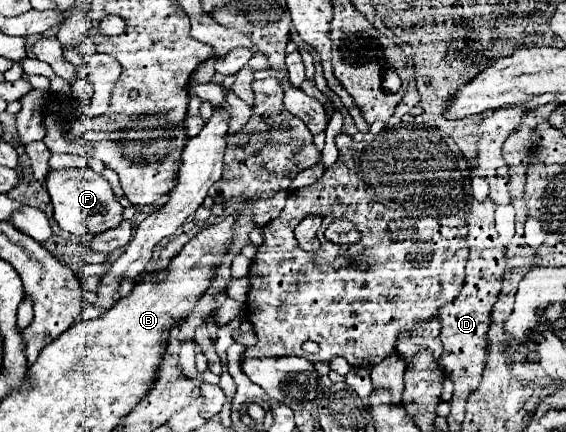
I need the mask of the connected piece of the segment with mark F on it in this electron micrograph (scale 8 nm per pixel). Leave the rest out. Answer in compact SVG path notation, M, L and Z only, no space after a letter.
M89 167L49 171L47 179L45 179L45 189L49 191L49 197L51 197L51 203L55 209L53 217L63 231L69 231L75 235L81 235L81 231L99 235L101 231L113 229L123 221L123 217L121 217L123 207L115 199L111 185L105 181L103 175L93 173Z

